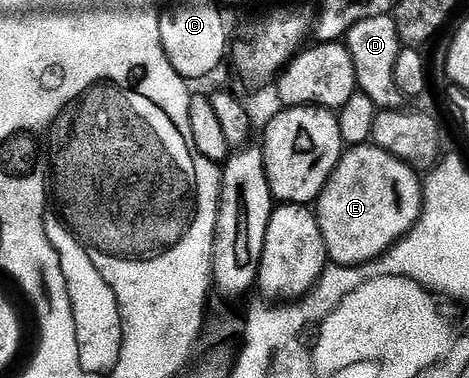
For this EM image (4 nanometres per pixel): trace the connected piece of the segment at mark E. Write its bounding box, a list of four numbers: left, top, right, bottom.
[315,143,422,266]

